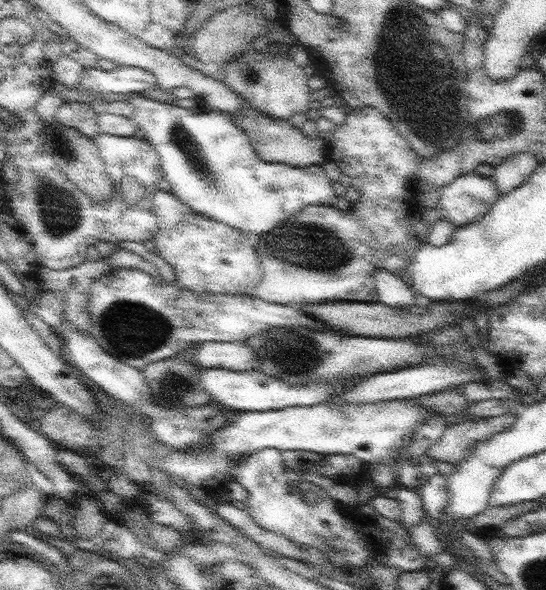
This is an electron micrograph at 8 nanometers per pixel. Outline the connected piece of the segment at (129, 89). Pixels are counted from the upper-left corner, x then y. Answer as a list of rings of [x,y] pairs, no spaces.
[[[139,66],[118,67],[116,70],[100,70],[99,67],[84,68],[80,87],[90,96],[88,102],[96,100],[92,92],[104,94],[128,94],[156,89],[157,78],[150,69]]]

